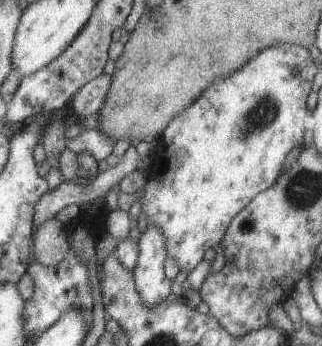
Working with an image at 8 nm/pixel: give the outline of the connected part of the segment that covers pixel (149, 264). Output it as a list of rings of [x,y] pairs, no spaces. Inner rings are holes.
[[[148,225],[137,240],[138,256],[133,268],[135,289],[145,307],[161,303],[169,295],[172,281],[163,274],[163,261],[167,257],[165,239],[159,227]]]

